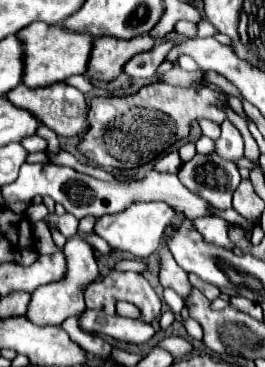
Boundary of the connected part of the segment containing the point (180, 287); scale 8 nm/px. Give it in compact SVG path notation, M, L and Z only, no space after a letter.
M159 246L157 250L157 258L159 258L159 282L163 288L173 288L179 296L187 294L191 290L191 284L187 280L187 272L181 270L175 262L169 250L165 250L163 246Z

